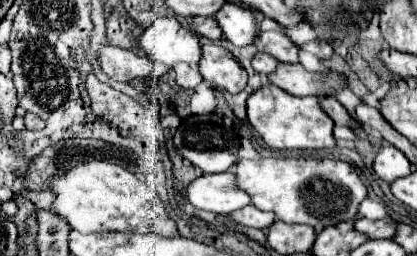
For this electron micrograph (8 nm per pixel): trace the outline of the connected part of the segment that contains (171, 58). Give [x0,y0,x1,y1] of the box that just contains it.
[141,18,201,66]

